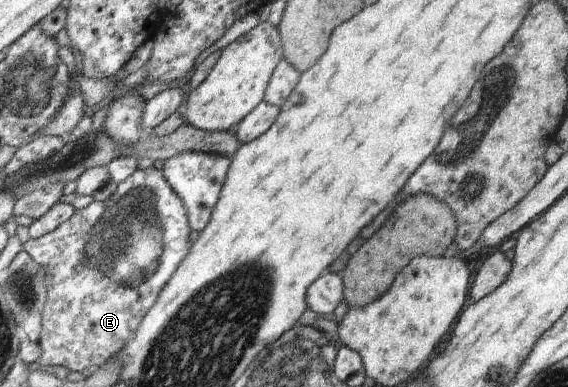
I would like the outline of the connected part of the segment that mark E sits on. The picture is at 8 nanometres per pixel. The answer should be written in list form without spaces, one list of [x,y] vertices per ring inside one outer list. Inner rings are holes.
[[[152,166],[135,170],[106,200],[75,209],[69,220],[55,231],[26,241],[22,250],[46,269],[47,297],[38,339],[41,355],[37,363],[83,371],[94,365],[100,368],[115,357],[125,343],[135,337],[141,319],[155,305],[179,263],[189,255],[191,231],[183,201],[171,189],[163,171]]]

